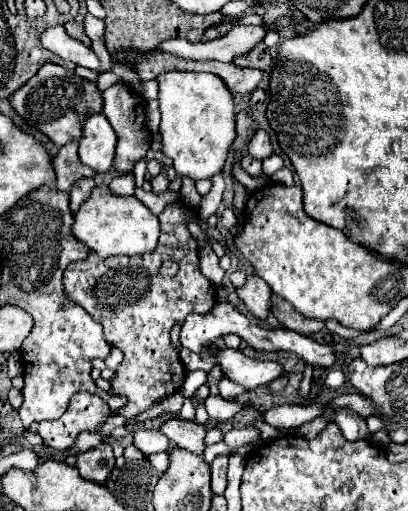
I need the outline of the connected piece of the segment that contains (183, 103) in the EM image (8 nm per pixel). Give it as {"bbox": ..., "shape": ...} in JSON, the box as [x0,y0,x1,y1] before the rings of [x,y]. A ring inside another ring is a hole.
{"bbox":[158,72,236,180],"shape":[[[166,72],[158,76],[158,86],[162,152],[172,158],[176,174],[200,180],[222,172],[232,140],[236,138],[232,92],[226,90],[226,84],[222,84],[218,76],[204,72]]]}

